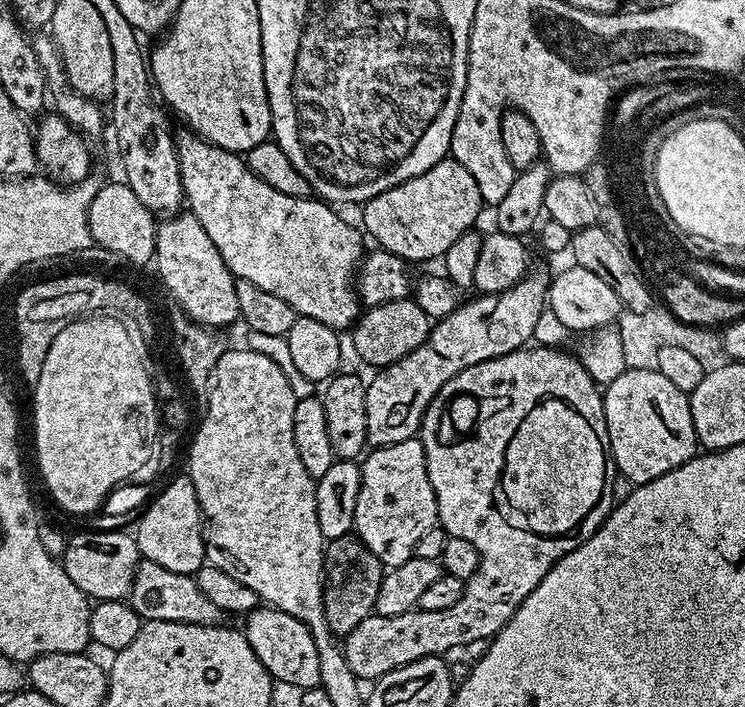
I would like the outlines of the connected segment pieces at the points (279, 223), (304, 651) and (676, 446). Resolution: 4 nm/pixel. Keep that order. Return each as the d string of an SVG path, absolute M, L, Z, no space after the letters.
M184 130L181 136L179 133L175 141L187 207L198 218L233 276L254 282L254 286L262 286L262 290L270 290L270 294L278 294L278 298L290 302L301 316L318 318L318 322L326 322L326 326L337 330L351 329L362 311L354 287L356 270L366 255L361 229L347 224L331 203L319 198L287 196L274 190L274 186L266 186L262 178L248 169L243 155L227 152L191 130Z
M257 606L247 613L245 620L248 621L242 624L243 634L273 681L293 684L296 690L320 687L318 646L314 646L314 638L305 624L282 610L267 606Z
M629 367L603 389L606 430L610 434L610 450L615 471L635 486L662 478L670 470L682 466L698 452L694 422L688 396L674 382L662 378L655 367Z

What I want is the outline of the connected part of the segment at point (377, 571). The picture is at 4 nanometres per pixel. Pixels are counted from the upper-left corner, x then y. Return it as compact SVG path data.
M349 534L331 541L324 553L324 613L330 630L343 638L358 626L367 616L373 615L378 586L382 582L385 569L379 558L355 535Z

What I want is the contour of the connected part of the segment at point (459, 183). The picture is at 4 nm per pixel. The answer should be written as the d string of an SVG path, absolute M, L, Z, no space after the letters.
M441 162L430 166L430 170L386 190L380 196L370 198L362 208L362 228L369 237L372 235L377 240L375 243L379 247L385 248L388 252L395 252L406 261L432 260L435 256L437 259L443 257L446 250L450 250L450 246L462 233L475 225L472 223L476 220L476 204L478 205L476 183L466 166L455 162Z

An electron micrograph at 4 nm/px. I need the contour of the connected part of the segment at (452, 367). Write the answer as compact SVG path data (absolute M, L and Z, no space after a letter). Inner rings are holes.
M534 272L525 275L523 280L504 292L480 294L475 297L477 300L465 299L455 311L435 321L429 327L428 336L422 342L422 346L410 350L410 354L398 358L398 362L387 364L386 367L379 369L375 373L376 377L367 381L366 430L368 444L372 448L381 448L394 442L413 439L420 431L424 411L430 406L440 387L450 382L450 378L454 378L470 366L478 366L478 362L486 362L490 358L510 354L515 348L523 348L532 340L534 325L538 323L538 317L546 311L550 283L547 275L544 277L542 273Z

